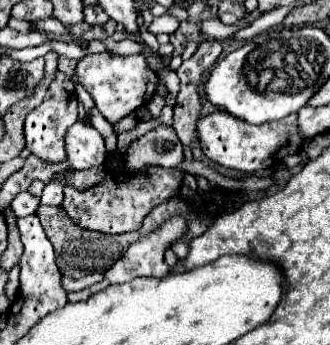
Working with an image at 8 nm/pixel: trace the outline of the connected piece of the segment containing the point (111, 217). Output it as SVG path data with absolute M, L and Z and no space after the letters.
M150 167L150 169L136 171L136 173L128 173L126 183L120 183L120 181L116 181L116 175L110 173L106 183L100 183L92 189L86 189L86 191L66 187L62 209L82 229L100 231L100 233L108 233L108 235L136 231L136 229L140 229L142 219L156 205L160 205L162 201L166 201L166 199L170 199L172 195L178 193L178 189L182 185L182 177L184 177L184 173L180 173L178 169Z

